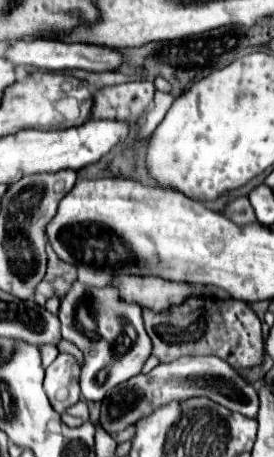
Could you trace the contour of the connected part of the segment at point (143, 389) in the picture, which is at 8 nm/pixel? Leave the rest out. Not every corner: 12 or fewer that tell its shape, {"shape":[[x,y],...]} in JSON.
{"shape":[[216,355],[160,363],[112,389],[98,427],[206,397],[256,417],[256,391]]}

